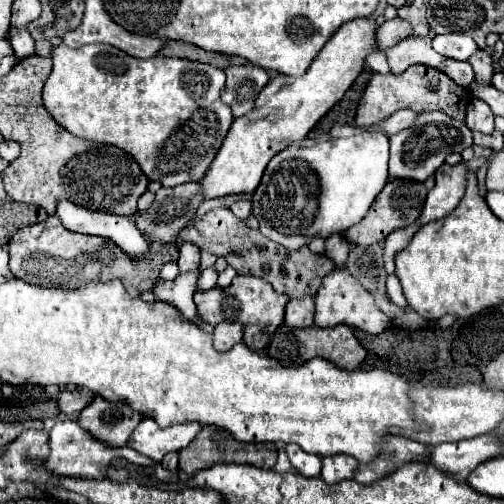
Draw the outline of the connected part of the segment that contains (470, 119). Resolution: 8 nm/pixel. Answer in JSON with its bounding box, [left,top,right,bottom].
[465,100,495,134]

